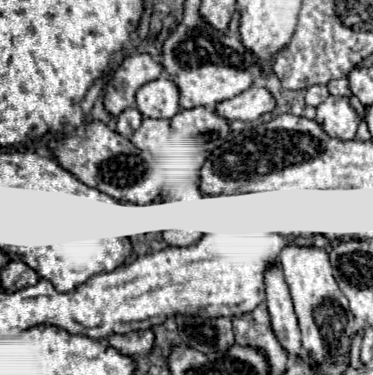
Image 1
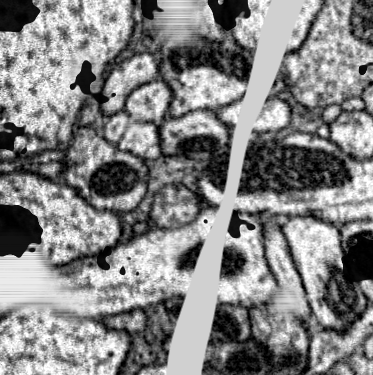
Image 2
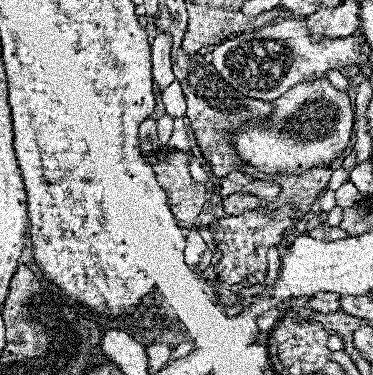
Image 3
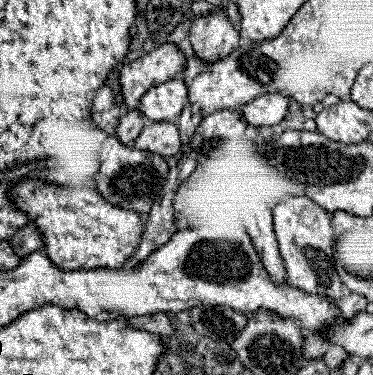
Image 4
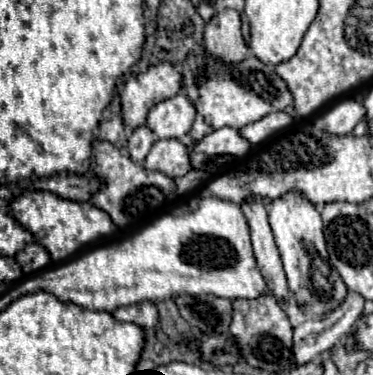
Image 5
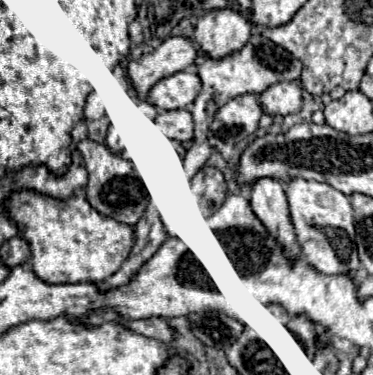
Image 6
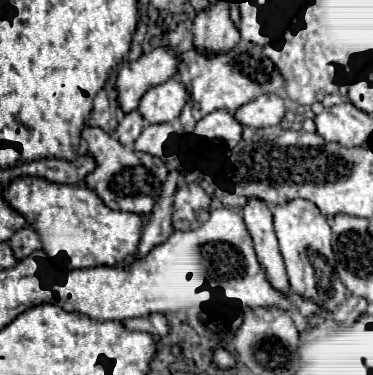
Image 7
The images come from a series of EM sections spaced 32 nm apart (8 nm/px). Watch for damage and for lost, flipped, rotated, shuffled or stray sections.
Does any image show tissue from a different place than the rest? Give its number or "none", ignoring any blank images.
3

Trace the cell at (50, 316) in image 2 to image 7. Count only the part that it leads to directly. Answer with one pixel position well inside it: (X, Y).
(49, 358)

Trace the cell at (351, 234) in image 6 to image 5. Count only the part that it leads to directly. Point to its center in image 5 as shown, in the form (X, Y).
(298, 230)

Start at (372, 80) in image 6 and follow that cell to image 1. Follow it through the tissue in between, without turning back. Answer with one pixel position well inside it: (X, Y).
(369, 84)

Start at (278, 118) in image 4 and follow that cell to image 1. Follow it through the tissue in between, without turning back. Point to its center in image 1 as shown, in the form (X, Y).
(253, 103)

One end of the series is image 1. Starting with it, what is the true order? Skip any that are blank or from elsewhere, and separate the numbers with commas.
1, 2, 5, 7, 4, 6

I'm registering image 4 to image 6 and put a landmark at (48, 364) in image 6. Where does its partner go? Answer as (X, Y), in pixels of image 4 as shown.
(64, 350)

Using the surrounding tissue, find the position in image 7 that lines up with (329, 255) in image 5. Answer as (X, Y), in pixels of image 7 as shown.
(336, 265)

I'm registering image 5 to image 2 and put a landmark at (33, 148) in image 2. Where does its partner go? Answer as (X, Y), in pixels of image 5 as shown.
(50, 166)

